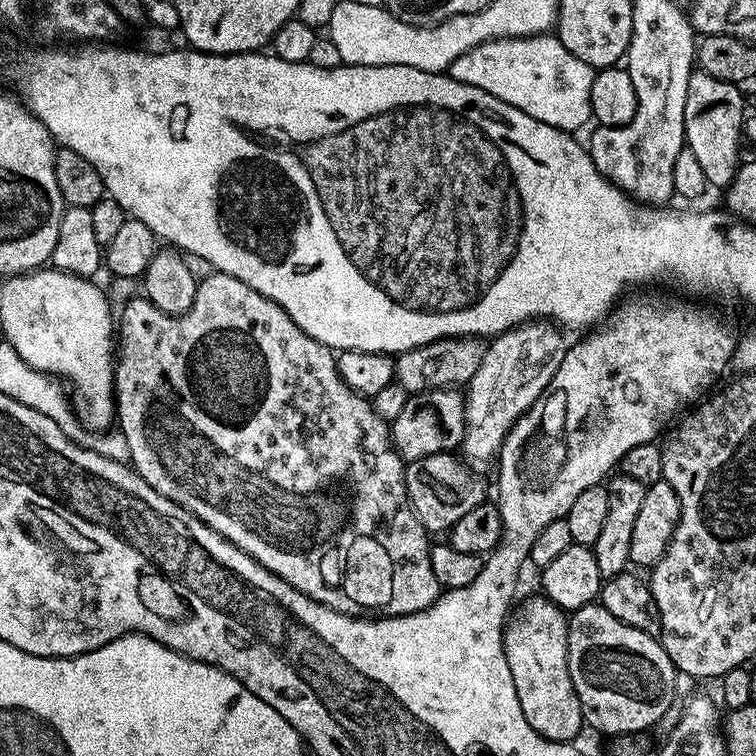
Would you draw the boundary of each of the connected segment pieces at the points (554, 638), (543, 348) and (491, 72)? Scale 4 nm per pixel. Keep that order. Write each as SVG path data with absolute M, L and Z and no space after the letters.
M537 594L529 600L521 599L510 623L504 629L504 649L506 662L510 662L510 678L514 678L514 690L518 690L518 706L522 706L522 714L526 714L526 722L534 726L538 734L548 740L572 742L577 738L584 724L584 715L578 702L578 694L574 690L574 682L570 678L568 665L568 616L565 609L553 604L547 596Z
M541 318L501 332L485 347L482 366L478 366L478 374L466 386L462 452L469 461L495 461L499 457L514 422L534 406L546 386L550 386L550 378L554 378L558 366L562 366L566 351L563 334L555 323Z
M555 34L503 36L500 40L487 40L466 50L462 58L454 58L454 62L448 67L447 75L454 77L458 82L478 86L486 90L486 94L494 94L494 98L502 98L502 102L522 110L522 114L530 114L530 118L538 118L538 122L546 122L546 126L554 126L564 132L575 133L576 128L593 119L590 86L594 82L596 72L589 64L582 62L582 58L574 58L574 54L570 54L570 50L562 46Z

